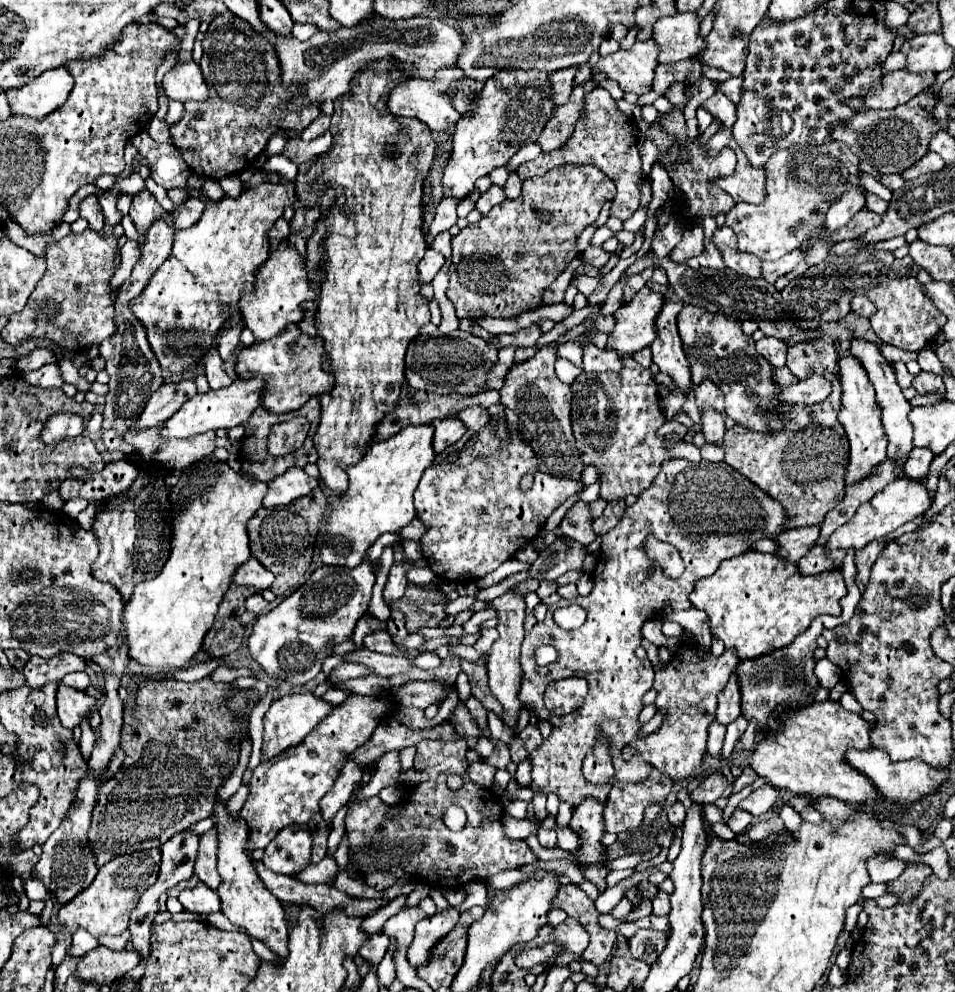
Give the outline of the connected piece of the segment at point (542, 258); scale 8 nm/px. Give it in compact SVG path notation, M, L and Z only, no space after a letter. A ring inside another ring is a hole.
M569 165L569 167L563 167L563 169L551 169L549 173L541 175L541 177L533 177L533 179L527 179L523 181L523 191L517 199L507 199L499 205L495 205L481 221L477 223L469 223L465 229L461 229L461 233L457 237L453 237L451 241L451 247L453 247L453 263L449 267L449 289L447 289L447 299L453 301L455 305L455 311L457 311L457 317L459 319L481 319L481 317L501 317L501 319L513 319L517 315L521 315L523 311L529 311L529 309L537 309L541 307L543 303L543 291L569 267L569 263L579 257L577 253L577 237L581 235L581 231L589 225L589 223L595 223L597 217L599 217L599 211L601 211L601 205L605 199L613 199L615 197L615 185L605 177L603 171L595 169L593 165ZM539 211L547 211L549 213L549 221L543 221L539 217Z

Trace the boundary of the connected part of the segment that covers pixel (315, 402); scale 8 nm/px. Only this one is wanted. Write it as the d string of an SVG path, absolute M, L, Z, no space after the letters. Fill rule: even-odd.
M311 397L311 401L297 411L297 415L303 415L303 417L309 419L309 423L311 423L309 439L313 439L313 435L315 435L315 431L319 427L319 419L321 419L321 403L319 403L319 399L317 397Z

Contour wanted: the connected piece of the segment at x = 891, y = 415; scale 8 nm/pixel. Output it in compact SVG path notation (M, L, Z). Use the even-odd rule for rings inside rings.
M853 339L851 343L851 353L855 353L855 357L859 357L859 361L863 361L863 367L867 369L869 377L871 377L871 383L875 385L875 391L877 391L877 401L881 405L881 411L883 411L883 427L885 427L885 435L889 439L889 447L887 447L887 453L889 457L895 461L897 465L896 476L898 478L903 477L904 465L909 457L911 449L913 449L913 427L907 419L907 413L911 409L911 403L903 397L901 393L901 387L897 385L895 381L895 373L891 371L889 363L885 361L885 357L879 353L877 345L869 343L869 341L863 341L863 339Z

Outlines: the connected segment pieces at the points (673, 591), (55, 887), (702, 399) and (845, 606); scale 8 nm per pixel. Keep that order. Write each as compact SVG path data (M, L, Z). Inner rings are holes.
M669 459L661 465L661 471L651 487L645 489L631 507L627 507L619 525L603 535L591 593L577 599L561 599L559 603L549 605L545 621L525 633L521 645L523 679L517 697L525 707L533 709L537 719L549 721L553 727L553 733L529 755L533 763L533 791L557 793L561 801L567 801L573 807L583 801L583 797L591 795L605 801L611 783L591 783L581 773L583 757L593 749L597 733L605 739L609 737L615 779L641 781L651 771L651 765L647 765L641 757L629 763L619 759L619 749L627 745L627 741L639 737L637 715L643 709L641 697L653 687L655 673L651 661L637 659L633 655L643 639L643 623L653 619L653 615L659 615L665 605L671 605L673 609L689 609L689 593L697 579L715 573L721 561L751 551L759 539L777 537L787 529L785 523L787 515L783 505L723 461L691 463L687 459ZM651 533L657 535L659 541L669 541L683 557L685 573L675 581L675 587L673 579L661 575L659 569L653 569L647 577L651 561L643 551L643 541ZM571 603L577 603L587 611L587 621L579 629L563 631L555 625L553 611ZM539 645L557 647L559 659L545 667L537 665L533 653ZM573 675L589 681L585 707L579 709L579 713L553 717L543 705L543 691L551 681Z
M87 769L87 775L79 781L77 789L75 789L75 801L71 803L69 811L63 817L63 823L59 825L59 829L43 843L43 853L39 857L39 863L35 865L33 873L35 877L39 877L45 887L55 893L59 903L67 903L71 901L77 893L81 893L85 887L89 887L97 875L97 865L95 865L95 857L91 851L87 851L87 829L91 823L91 805L95 805L95 793L97 793L97 775Z
M703 381L703 385L697 385L693 395L697 401L699 413L703 411L705 403L713 405L717 411L723 411L723 397L719 397L719 389L715 389L715 385L711 385L711 381Z
M847 550L841 569L847 587L847 594L840 601L842 615L817 617L811 623L811 627L803 635L799 635L791 645L787 645L783 649L775 649L767 655L755 657L755 659L745 659L737 665L735 675L737 675L739 687L741 687L741 713L747 721L757 721L759 737L765 737L769 733L769 719L775 717L779 707L801 709L801 707L807 707L813 703L813 695L819 689L819 679L815 675L817 639L825 627L837 627L837 625L848 622L853 617L861 598L860 590L855 583L857 571L854 559L855 550Z

